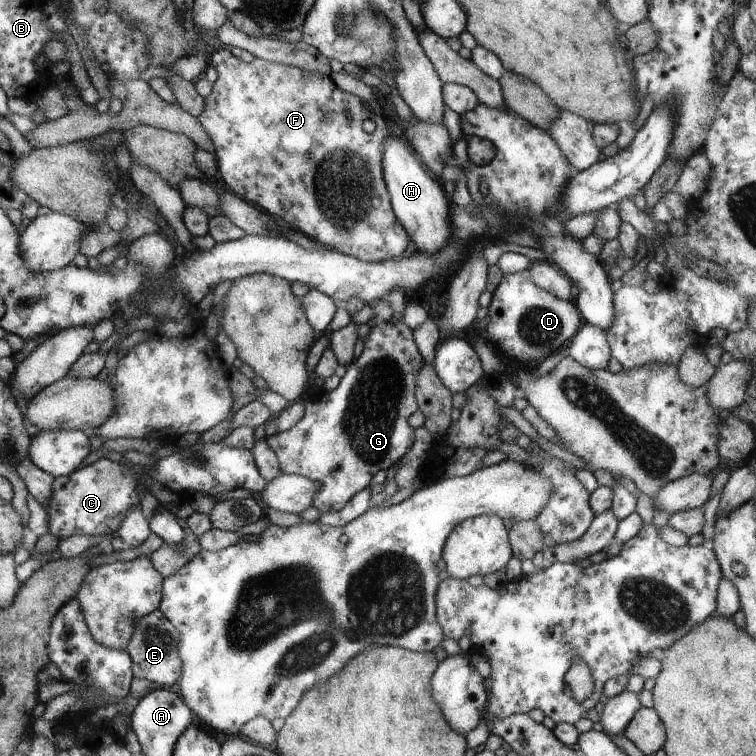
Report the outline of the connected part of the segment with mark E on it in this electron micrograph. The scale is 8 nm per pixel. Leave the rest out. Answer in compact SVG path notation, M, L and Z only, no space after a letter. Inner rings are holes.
M159 608L142 620L136 620L131 644L126 648L134 663L132 675L148 680L148 682L156 682L159 688L172 688L183 674L183 660L178 654L180 635L175 624L165 614L162 614Z

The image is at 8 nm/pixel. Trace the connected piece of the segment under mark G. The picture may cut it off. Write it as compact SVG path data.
M382 321L371 328L370 333L364 339L362 353L347 365L345 374L342 376L339 385L334 390L319 391L318 394L308 398L308 400L304 402L304 414L294 426L284 432L266 436L268 446L270 446L277 456L282 473L304 475L306 478L310 478L312 482L318 482L319 492L315 494L315 501L312 502L314 508L318 508L322 513L344 508L344 505L352 498L352 496L358 494L360 490L365 489L366 486L370 484L372 476L376 472L380 472L380 470L386 471L386 468L394 466L394 462L400 460L400 458L404 458L406 452L412 448L412 444L414 444L415 428L408 424L408 416L414 414L419 407L416 400L416 374L418 374L418 370L422 368L422 360L423 356L416 346L412 329L410 329L404 321Z

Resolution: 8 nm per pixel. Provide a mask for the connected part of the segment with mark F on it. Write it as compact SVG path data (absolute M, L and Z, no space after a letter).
M220 49L210 54L210 64L218 71L218 78L213 82L212 92L207 96L207 105L204 106L204 114L200 114L199 120L206 134L214 142L214 154L220 174L219 183L228 188L246 202L252 203L270 217L284 221L290 228L298 228L300 234L318 244L324 244L329 249L340 251L344 255L354 256L366 262L382 262L394 257L407 255L406 248L410 248L411 238L407 230L398 224L394 207L391 205L390 191L383 176L383 152L384 138L388 136L388 128L383 117L370 112L363 100L348 92L342 92L332 80L331 76L322 76L316 71L306 71L300 67L291 67L260 58L255 58L246 63L234 56L230 50Z

